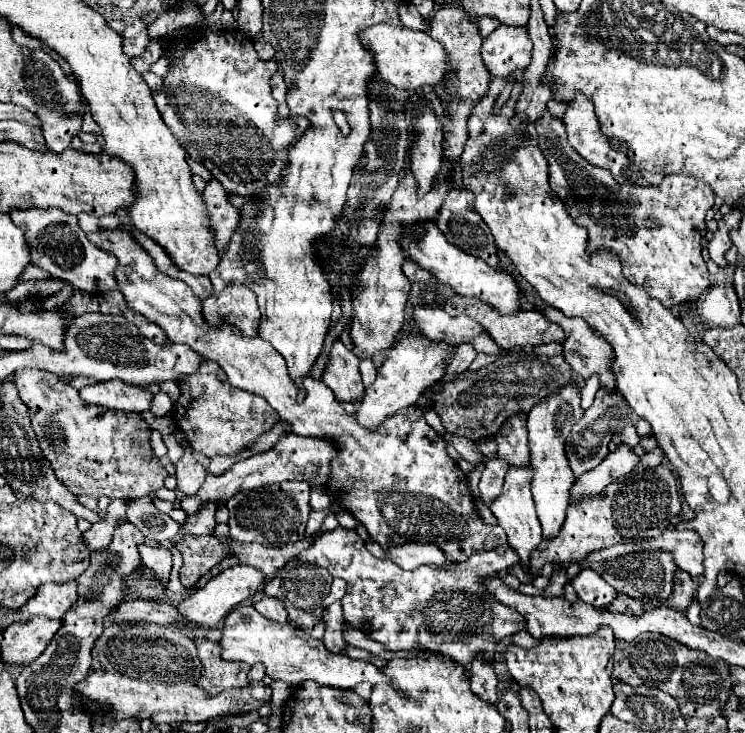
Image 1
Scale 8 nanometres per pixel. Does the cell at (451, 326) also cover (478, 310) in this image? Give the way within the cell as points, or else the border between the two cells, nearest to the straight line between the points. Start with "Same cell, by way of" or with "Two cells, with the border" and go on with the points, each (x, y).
Two cells, with the border (440, 303), (441, 308), (446, 313), (451, 315), (467, 315), (474, 319), (474, 321), (477, 321), (490, 334), (495, 344), (508, 351)

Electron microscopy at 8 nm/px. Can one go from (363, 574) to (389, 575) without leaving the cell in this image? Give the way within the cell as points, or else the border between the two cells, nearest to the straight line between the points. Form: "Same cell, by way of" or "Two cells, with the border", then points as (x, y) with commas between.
Same cell, by way of (376, 574)

